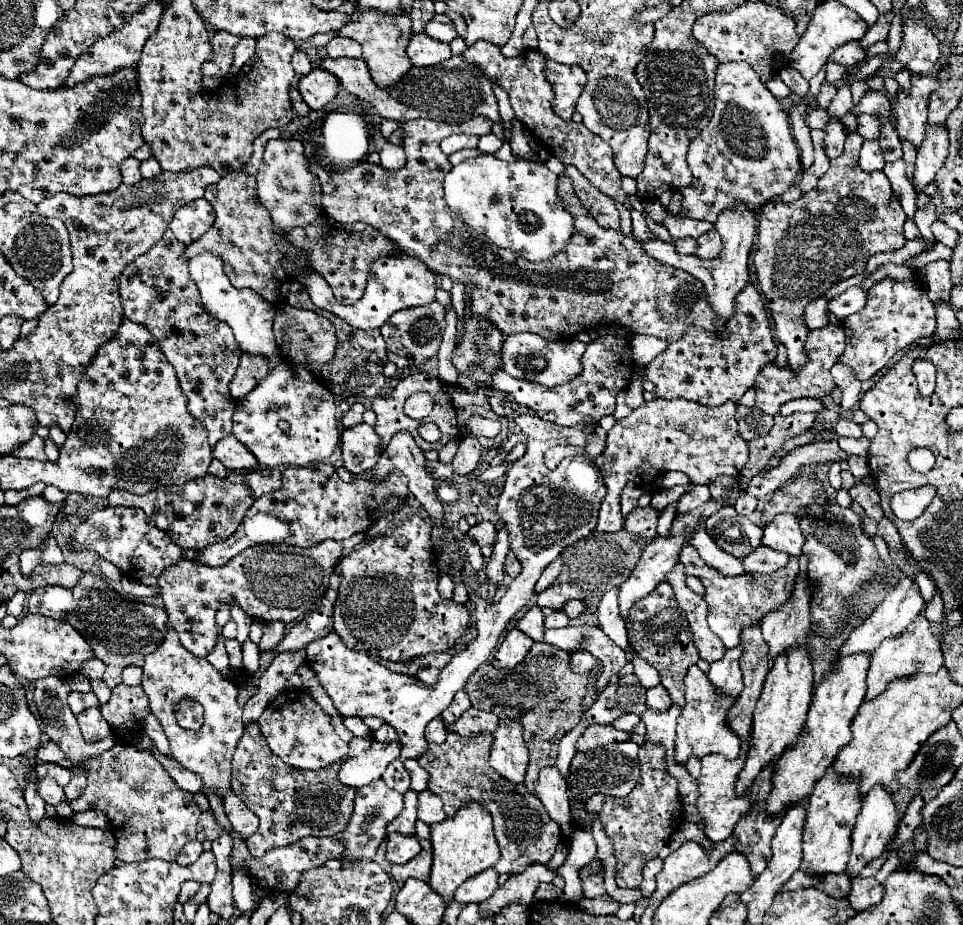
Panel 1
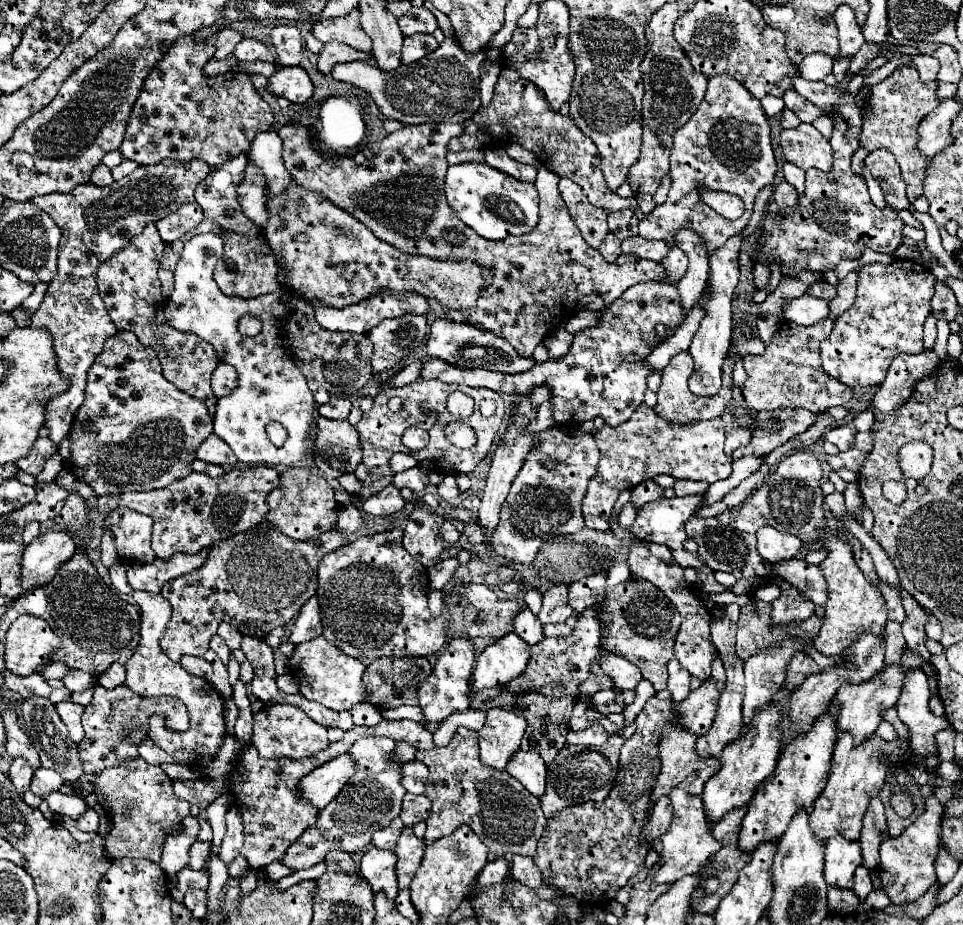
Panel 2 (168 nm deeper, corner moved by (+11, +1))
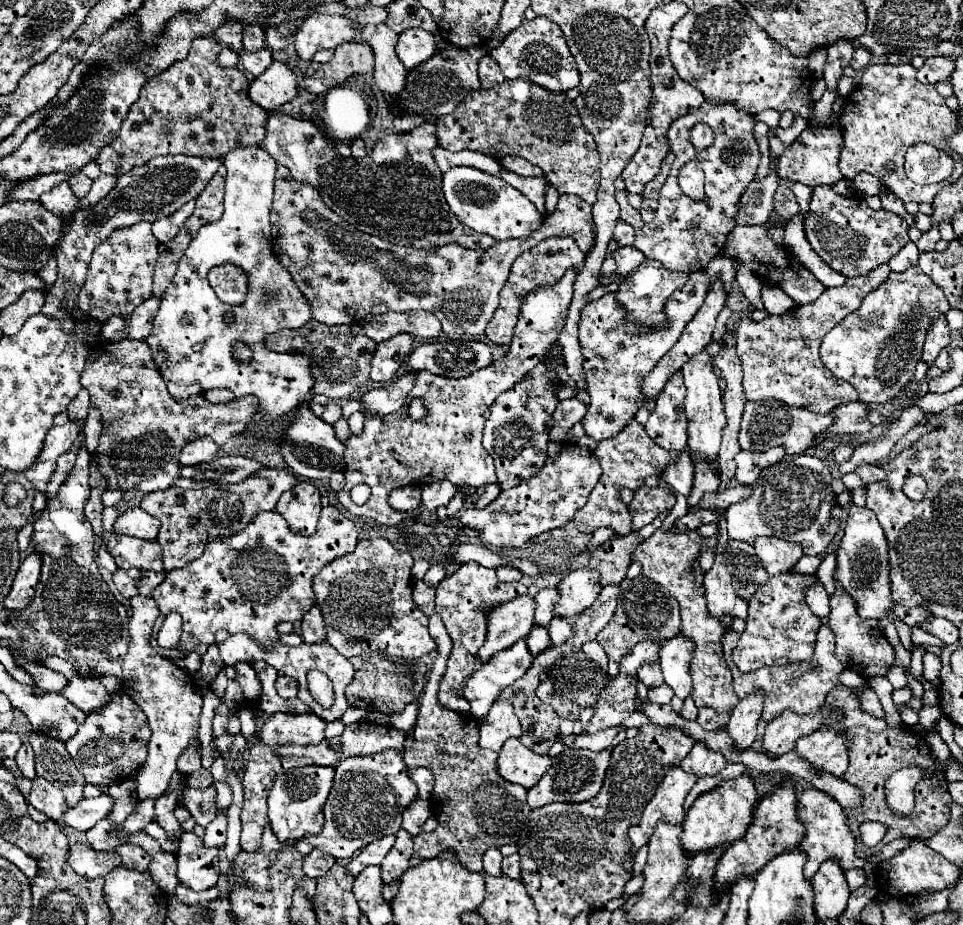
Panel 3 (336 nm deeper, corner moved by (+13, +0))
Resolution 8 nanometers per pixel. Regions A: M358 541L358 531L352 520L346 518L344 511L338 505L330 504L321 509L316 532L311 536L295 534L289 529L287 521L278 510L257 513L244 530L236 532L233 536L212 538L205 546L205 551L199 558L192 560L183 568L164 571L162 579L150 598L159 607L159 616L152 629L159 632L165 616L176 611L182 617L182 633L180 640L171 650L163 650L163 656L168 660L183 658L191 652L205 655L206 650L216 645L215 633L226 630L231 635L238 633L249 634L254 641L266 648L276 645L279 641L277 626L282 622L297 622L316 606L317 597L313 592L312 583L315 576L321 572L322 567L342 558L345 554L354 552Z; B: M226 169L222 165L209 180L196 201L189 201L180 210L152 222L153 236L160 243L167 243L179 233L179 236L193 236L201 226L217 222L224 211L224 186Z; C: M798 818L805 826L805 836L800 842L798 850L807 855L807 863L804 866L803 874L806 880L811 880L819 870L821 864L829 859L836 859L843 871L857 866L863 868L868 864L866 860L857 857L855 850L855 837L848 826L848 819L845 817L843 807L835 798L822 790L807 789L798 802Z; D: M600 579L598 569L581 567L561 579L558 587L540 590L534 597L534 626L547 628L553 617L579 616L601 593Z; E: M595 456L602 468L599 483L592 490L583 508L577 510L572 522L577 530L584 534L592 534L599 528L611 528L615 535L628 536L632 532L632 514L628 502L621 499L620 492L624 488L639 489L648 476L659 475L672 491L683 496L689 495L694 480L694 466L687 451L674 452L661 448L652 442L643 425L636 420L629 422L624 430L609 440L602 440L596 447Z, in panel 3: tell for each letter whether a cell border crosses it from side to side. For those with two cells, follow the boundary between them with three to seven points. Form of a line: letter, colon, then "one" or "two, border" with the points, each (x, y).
A: one
B: two, border (196, 201), (192, 213), (182, 224), (178, 232)
C: one
D: two, border (558, 587), (559, 597), (553, 607), (554, 616)
E: two, border (681, 452), (670, 463), (660, 475)

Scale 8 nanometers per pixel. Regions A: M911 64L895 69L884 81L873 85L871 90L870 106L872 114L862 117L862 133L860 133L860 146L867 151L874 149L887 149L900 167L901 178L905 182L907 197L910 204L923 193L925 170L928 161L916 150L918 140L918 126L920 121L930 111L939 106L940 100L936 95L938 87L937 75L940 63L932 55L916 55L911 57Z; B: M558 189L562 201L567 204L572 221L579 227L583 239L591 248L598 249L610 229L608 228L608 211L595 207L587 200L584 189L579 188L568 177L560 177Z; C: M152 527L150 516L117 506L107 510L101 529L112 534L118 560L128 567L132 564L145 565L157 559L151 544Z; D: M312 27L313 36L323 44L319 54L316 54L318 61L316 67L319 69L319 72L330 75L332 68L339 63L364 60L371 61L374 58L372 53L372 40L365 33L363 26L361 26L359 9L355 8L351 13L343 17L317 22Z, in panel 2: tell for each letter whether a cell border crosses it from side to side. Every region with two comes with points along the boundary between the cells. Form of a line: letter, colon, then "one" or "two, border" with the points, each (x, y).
A: two, border (910, 64), (916, 69), (918, 76), (922, 80), (936, 80)
B: one
C: one
D: two, border (323, 44), (329, 40), (338, 40), (365, 52), (371, 59)

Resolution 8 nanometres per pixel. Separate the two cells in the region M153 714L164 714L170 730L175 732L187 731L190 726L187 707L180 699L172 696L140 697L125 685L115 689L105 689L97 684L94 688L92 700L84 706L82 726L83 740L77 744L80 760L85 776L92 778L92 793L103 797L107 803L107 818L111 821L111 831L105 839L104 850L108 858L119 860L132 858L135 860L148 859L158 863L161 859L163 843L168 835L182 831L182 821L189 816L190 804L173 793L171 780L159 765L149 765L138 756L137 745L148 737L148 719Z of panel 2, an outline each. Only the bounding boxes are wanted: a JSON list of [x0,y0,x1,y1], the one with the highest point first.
[[77,684,190,778],[91,757,190,863]]

